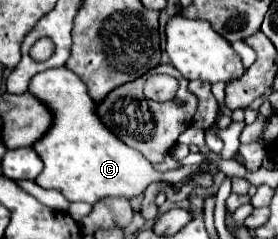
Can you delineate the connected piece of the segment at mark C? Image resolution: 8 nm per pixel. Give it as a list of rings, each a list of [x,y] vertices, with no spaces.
[[[66,67],[46,69],[30,79],[28,91],[36,95],[42,103],[54,111],[54,123],[50,131],[34,145],[40,159],[44,161],[44,171],[38,175],[36,183],[44,189],[60,191],[68,201],[98,203],[106,197],[124,197],[128,201],[136,199],[146,191],[150,183],[167,181],[172,184],[186,181],[192,173],[206,171],[216,163],[206,161],[202,165],[180,166],[165,173],[158,173],[152,163],[132,147],[126,147],[112,131],[102,127],[98,115],[94,115],[94,101],[90,99],[86,85],[76,73]]]

